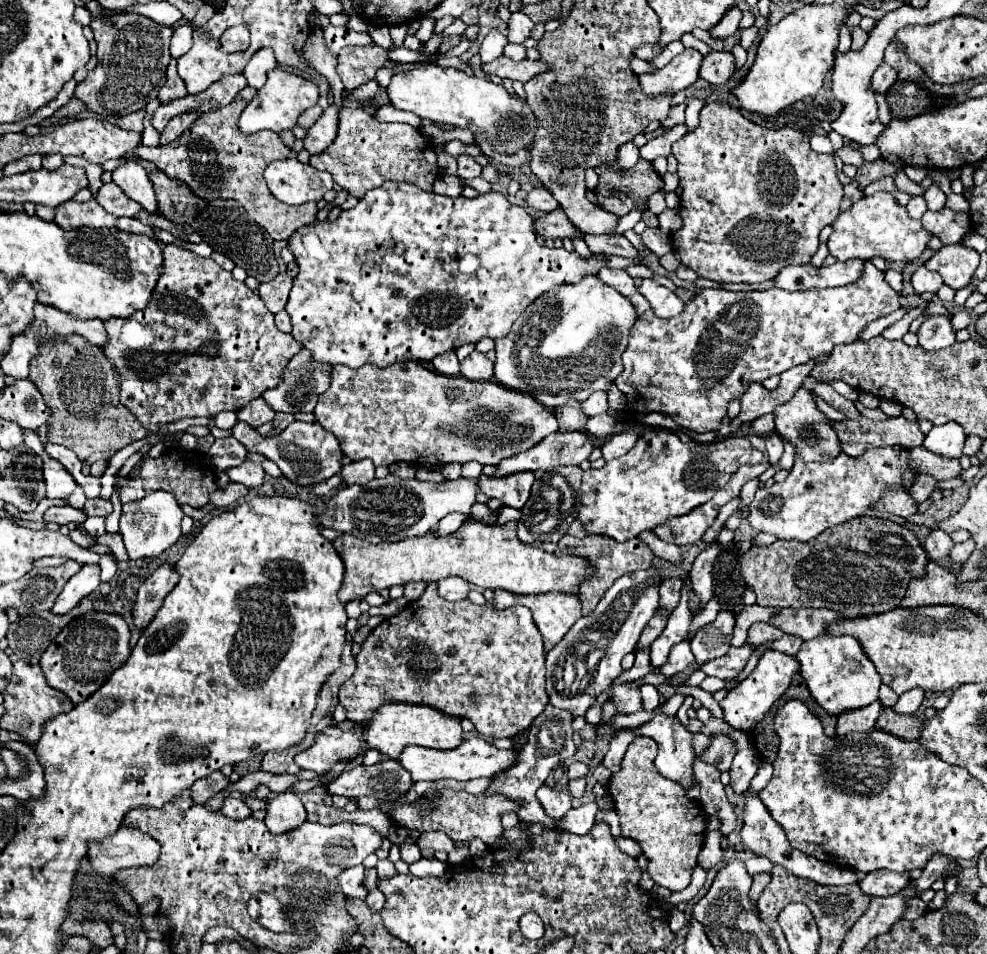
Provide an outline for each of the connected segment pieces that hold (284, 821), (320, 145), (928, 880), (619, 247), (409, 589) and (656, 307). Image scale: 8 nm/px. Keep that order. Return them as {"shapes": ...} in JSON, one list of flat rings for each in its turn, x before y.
{"shapes":[[[282,792,276,794,266,808,266,828,274,834,282,834,292,830,292,826,300,826,306,820,304,804,300,802,298,794]],[[332,104,322,112,316,124,308,128,304,136,304,150,308,150,310,154,320,154,332,144,332,140,336,138,336,130,338,130,338,106]],[[936,854,936,856,926,864,926,868,924,868,922,876,920,876,918,880,912,880,912,882,910,882,912,886,916,886,916,890,920,890,920,894,918,894,918,896,922,896,922,892,926,892,934,880,942,878,942,874,944,874,946,866,950,866,950,864,956,864,956,862,952,862,952,860,944,858,942,854]],[[600,234,600,236,584,236,592,254,614,254,622,258,638,258,638,250,624,238,614,234]],[[410,582,410,584,406,584,406,586,404,586,404,598,406,598,408,602,418,600,418,598,424,594,426,586,428,586,426,582]],[[650,278,642,280,638,290,650,302,654,314,660,318,670,319,672,316,678,316,684,310,684,302,676,296,676,292,668,290,666,286,662,286]]]}

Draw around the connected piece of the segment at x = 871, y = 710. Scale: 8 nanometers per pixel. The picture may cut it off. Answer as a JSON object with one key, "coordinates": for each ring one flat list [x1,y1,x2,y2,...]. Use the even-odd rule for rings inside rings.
{"coordinates":[[876,700,870,706,862,708,862,710,850,710,846,712,842,718,838,718,836,724,836,736,846,736,850,732,868,732,874,730,876,726,876,718,880,716,882,704]]}

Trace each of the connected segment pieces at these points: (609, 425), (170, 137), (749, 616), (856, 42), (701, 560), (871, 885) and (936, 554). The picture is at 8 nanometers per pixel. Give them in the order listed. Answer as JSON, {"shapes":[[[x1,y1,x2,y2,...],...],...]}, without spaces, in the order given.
{"shapes":[[[600,414,600,416,592,416,588,418,586,422,586,430,592,434,592,436,598,436,598,438,606,438,612,428,616,426,616,418,610,416,610,414]],[[186,112,186,114,180,114,178,118,172,118,166,126,166,130,162,130,160,134,160,142,158,144,168,144,168,142,174,142,194,120,196,120,198,114,192,114,192,112]],[[752,604,752,606,744,606,738,614,736,614,736,626,734,626,734,638,732,638,732,646,742,646,746,642,746,634,748,634,748,628,758,622,758,620,764,620,768,622,766,618,770,618,776,610,774,608,762,608,758,604]],[[859,26,853,28,851,35,851,50,860,50,868,40,868,34,866,34]],[[718,542,710,544,704,552,700,552,696,556,692,570,690,570,692,588,694,588,696,596,702,600,702,604,706,604,712,598,712,566,714,566,718,552,720,552]],[[876,870,864,876,864,880,860,882,860,888,864,890,864,894,868,894,870,898,876,896,890,896,896,894,900,888,904,888,910,882,908,872,888,872,888,870]],[[932,530,930,536,924,540,924,546,926,546,926,552,934,558,934,560,946,560,954,542,952,538,942,532,942,530]]]}

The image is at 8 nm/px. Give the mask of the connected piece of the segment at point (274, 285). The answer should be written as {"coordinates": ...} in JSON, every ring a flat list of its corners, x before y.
{"coordinates":[[278,274,274,280,270,280,266,284,260,284,258,292,260,292,260,298,264,300,266,308,272,314,278,314,286,306,290,288,292,288,292,278,288,274]]}

